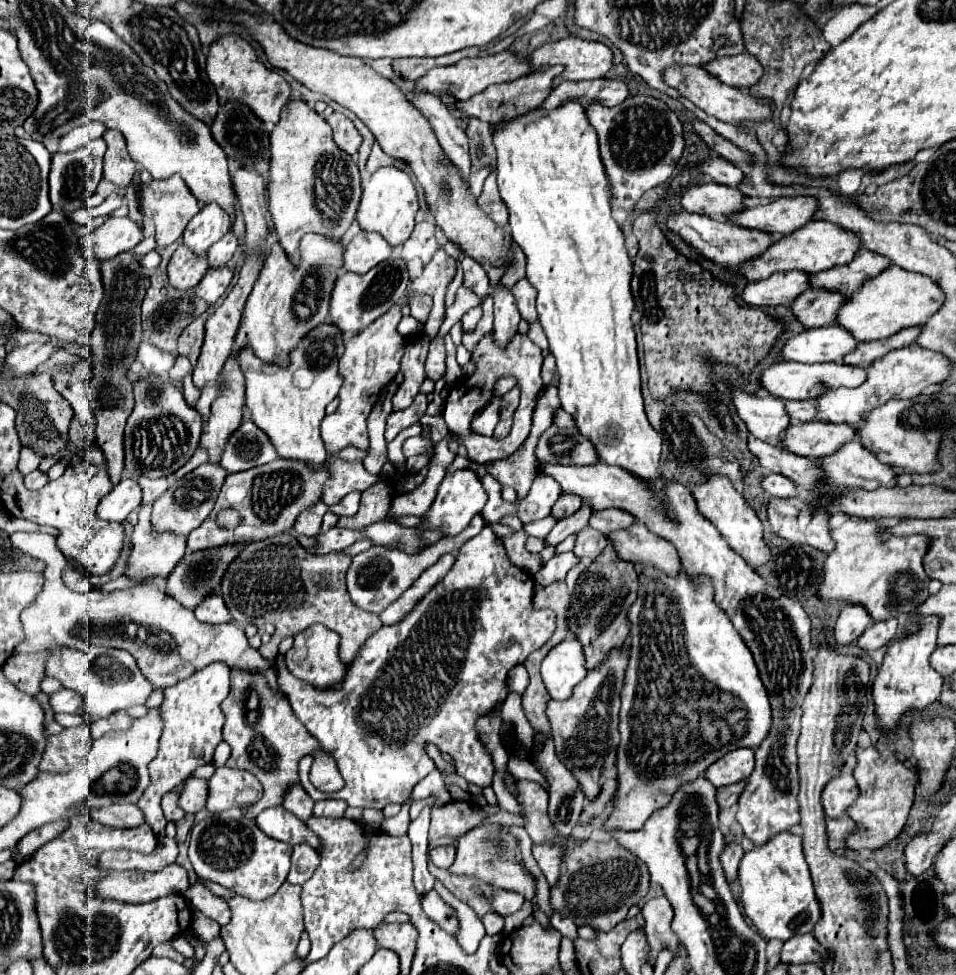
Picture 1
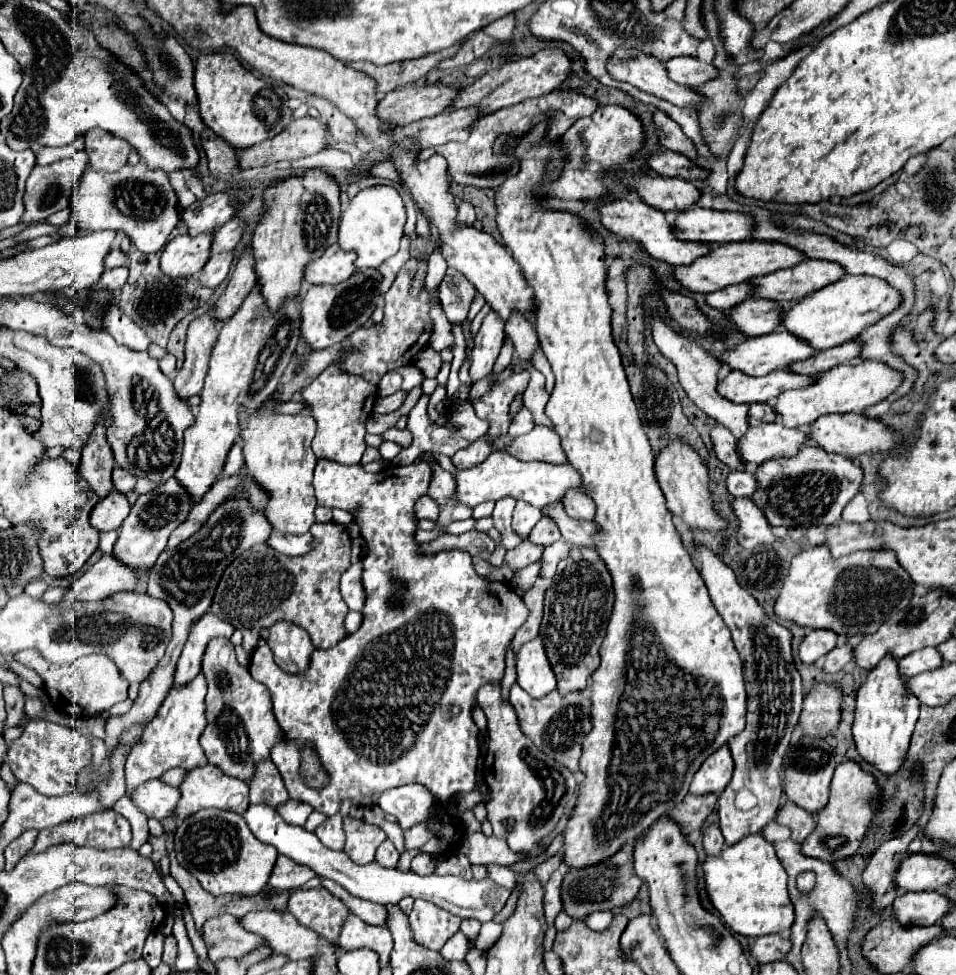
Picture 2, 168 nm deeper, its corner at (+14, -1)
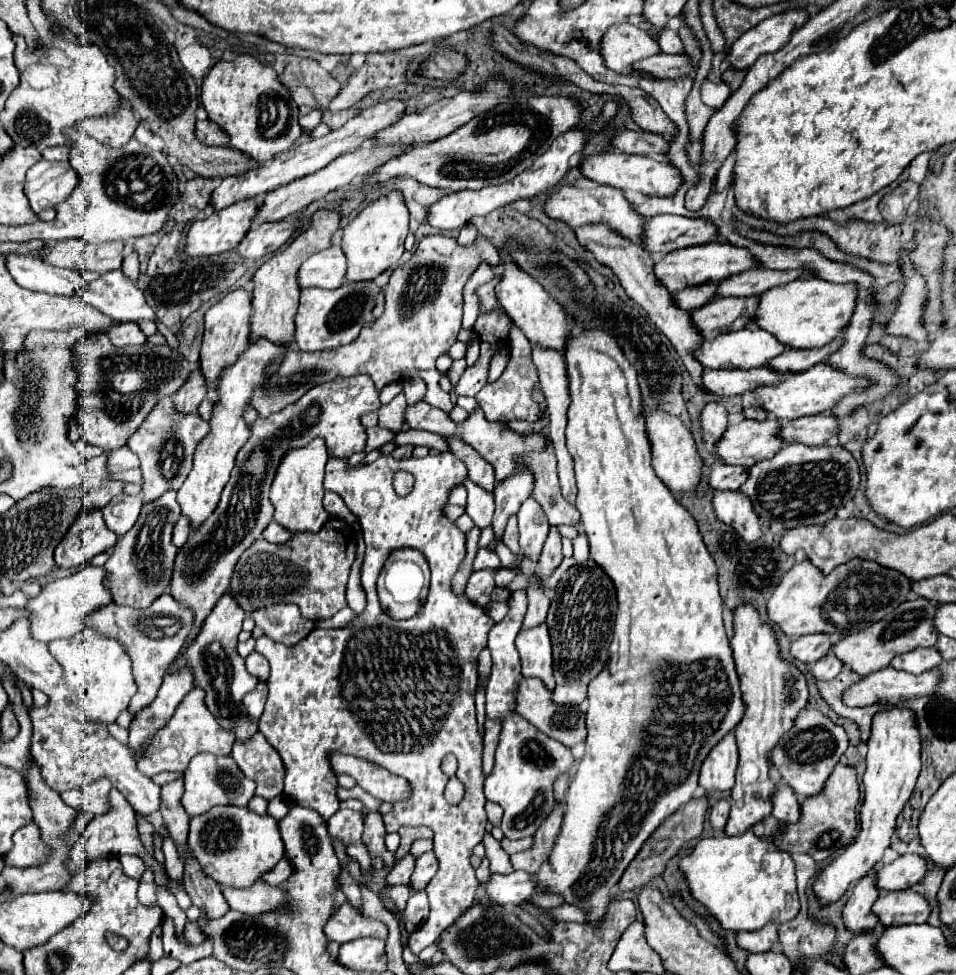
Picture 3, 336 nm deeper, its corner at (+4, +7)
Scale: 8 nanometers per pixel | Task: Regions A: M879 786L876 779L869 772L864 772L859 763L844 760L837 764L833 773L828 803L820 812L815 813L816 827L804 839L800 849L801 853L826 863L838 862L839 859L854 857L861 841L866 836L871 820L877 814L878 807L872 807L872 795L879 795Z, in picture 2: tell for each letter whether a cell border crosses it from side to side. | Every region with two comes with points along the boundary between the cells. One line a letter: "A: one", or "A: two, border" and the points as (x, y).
A: one

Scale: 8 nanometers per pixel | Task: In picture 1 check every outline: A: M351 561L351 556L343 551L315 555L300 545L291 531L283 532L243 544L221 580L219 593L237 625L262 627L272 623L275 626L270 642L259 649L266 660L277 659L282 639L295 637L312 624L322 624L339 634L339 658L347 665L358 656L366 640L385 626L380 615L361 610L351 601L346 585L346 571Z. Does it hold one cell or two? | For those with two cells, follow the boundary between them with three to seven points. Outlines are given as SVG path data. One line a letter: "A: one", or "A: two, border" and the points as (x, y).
A: one

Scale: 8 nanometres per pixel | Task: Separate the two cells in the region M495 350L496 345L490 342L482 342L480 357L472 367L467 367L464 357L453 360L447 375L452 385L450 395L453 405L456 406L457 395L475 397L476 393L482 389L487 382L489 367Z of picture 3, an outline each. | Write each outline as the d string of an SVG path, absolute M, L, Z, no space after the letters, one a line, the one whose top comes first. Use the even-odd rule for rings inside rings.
M482 342L480 347L480 357L478 361L464 371L458 385L456 385L455 394L475 397L476 393L482 389L487 382L491 359L494 356L496 345L490 342Z
M461 358L461 359L455 359L452 362L452 366L450 366L450 369L448 369L448 378L450 380L450 383L452 385L452 390L450 391L450 395L451 395L451 399L452 399L452 403L453 405L456 406L456 394L455 394L455 387L456 385L458 385L458 381L460 381L460 377L462 377L461 375L463 375L464 371L466 371L467 369L467 363L465 358Z

